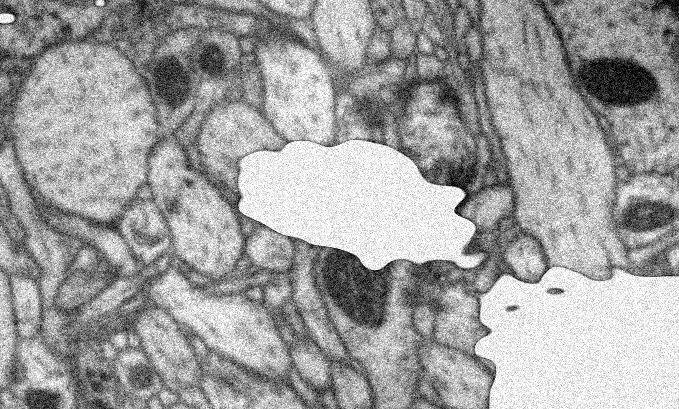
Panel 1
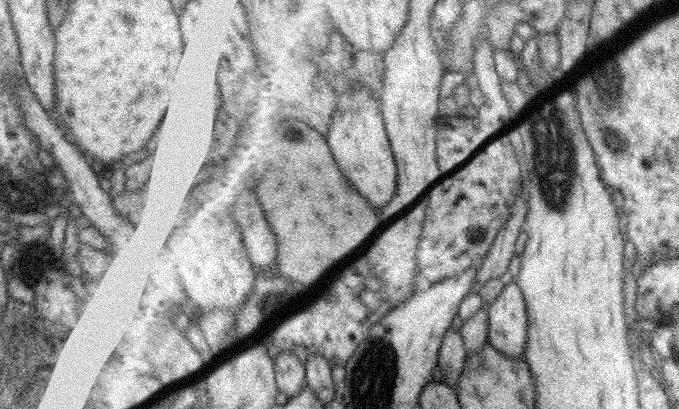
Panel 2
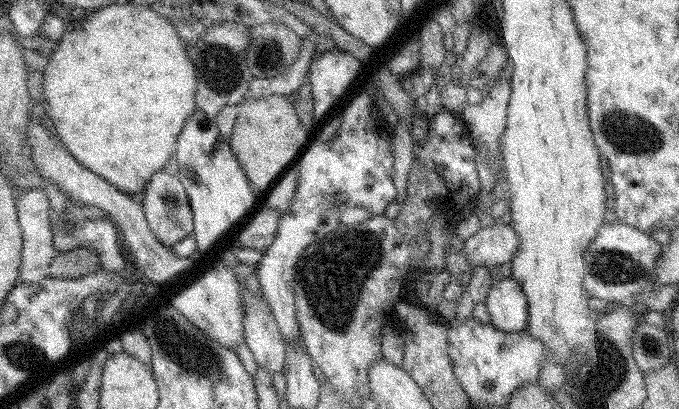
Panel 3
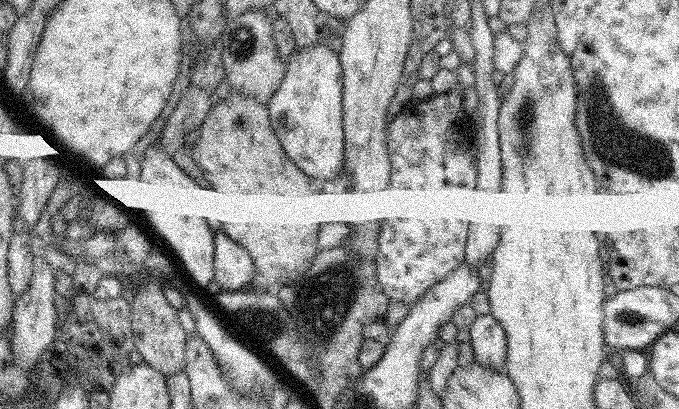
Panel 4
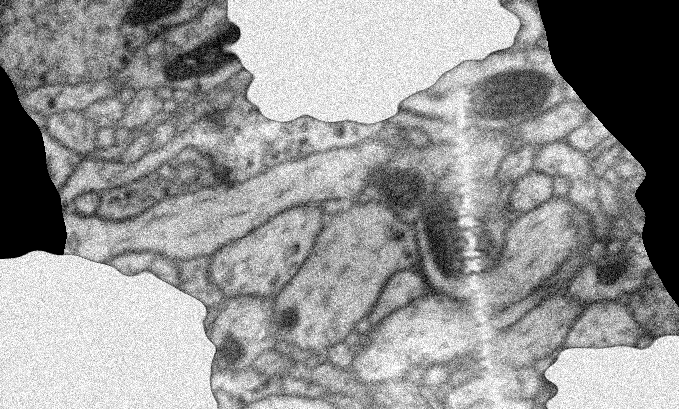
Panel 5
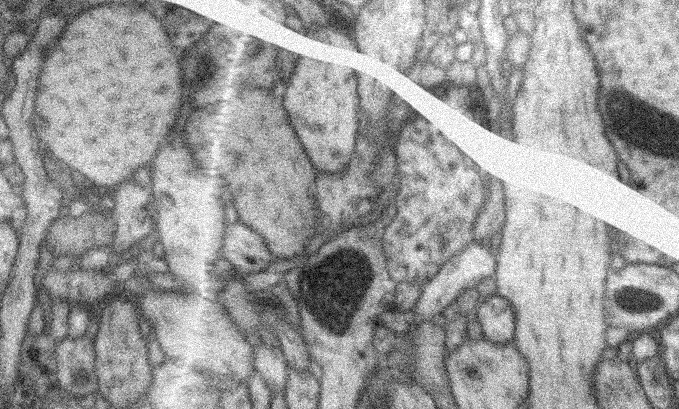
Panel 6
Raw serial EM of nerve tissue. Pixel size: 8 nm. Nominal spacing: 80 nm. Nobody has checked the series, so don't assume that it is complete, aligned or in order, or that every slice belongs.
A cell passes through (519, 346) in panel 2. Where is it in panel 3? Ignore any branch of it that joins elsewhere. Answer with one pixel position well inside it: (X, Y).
(507, 309)

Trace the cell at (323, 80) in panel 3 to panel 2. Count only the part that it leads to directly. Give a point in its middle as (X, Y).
(357, 136)

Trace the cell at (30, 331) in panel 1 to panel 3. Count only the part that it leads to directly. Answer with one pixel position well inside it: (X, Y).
(38, 249)

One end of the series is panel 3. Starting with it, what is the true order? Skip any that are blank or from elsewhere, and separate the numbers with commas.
3, 1, 6, 4, 5, 2

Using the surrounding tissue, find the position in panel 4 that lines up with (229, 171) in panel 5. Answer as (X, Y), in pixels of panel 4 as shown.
(406, 115)

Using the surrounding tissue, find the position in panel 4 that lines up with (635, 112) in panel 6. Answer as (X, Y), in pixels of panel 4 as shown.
(621, 134)

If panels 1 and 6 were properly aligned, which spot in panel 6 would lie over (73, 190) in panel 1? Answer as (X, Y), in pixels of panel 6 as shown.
(76, 150)

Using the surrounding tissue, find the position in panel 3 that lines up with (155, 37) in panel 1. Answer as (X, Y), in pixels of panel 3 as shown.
(219, 25)

